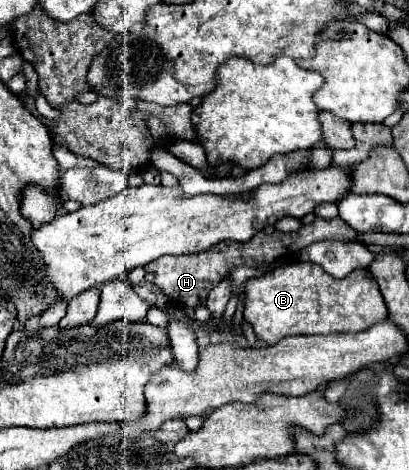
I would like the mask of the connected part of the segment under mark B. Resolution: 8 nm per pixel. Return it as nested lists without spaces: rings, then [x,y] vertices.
[[[292,261],[246,281],[244,291],[244,319],[252,323],[256,337],[264,345],[278,343],[286,335],[358,333],[388,317],[384,297],[368,269],[356,269],[344,279],[334,279],[316,263]]]

